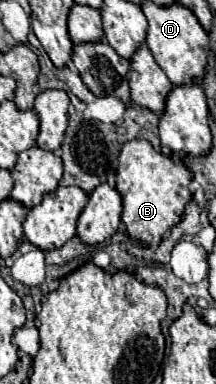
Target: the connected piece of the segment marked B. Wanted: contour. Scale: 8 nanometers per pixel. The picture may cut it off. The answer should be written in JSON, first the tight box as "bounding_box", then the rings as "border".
{"bounding_box":[116,140,192,248],"border":[[[148,140],[126,142],[118,156],[116,190],[122,196],[122,224],[128,238],[156,248],[164,234],[180,222],[190,200],[190,180],[192,174],[184,162],[172,162],[172,158],[156,152]]]}

